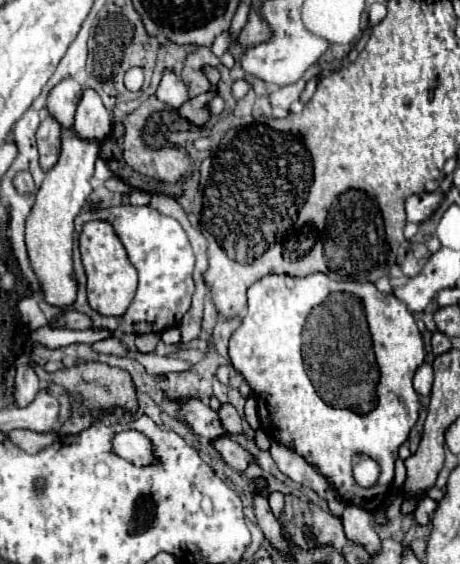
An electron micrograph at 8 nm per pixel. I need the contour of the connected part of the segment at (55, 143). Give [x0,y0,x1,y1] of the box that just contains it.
[37,116,61,172]

